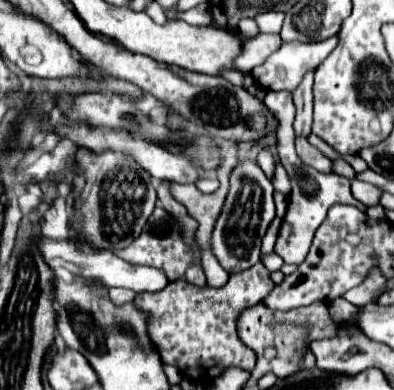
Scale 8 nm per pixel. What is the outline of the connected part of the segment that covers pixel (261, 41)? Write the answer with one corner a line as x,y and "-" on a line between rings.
259,34
251,40
247,40
243,44
243,52
235,58
235,66
241,72
249,72
255,66
259,66
261,62
265,62
265,58
269,54
273,54
273,50
277,50
277,46
281,46
281,36
279,34

